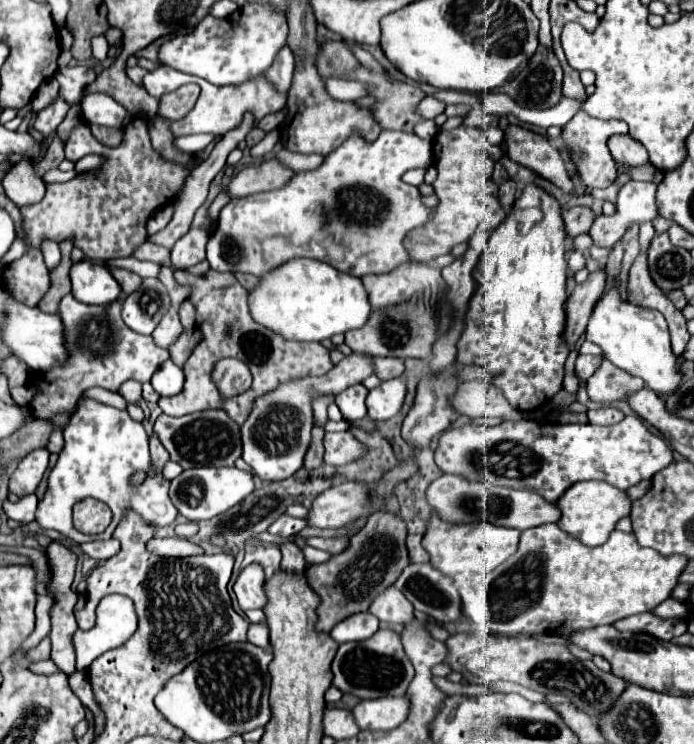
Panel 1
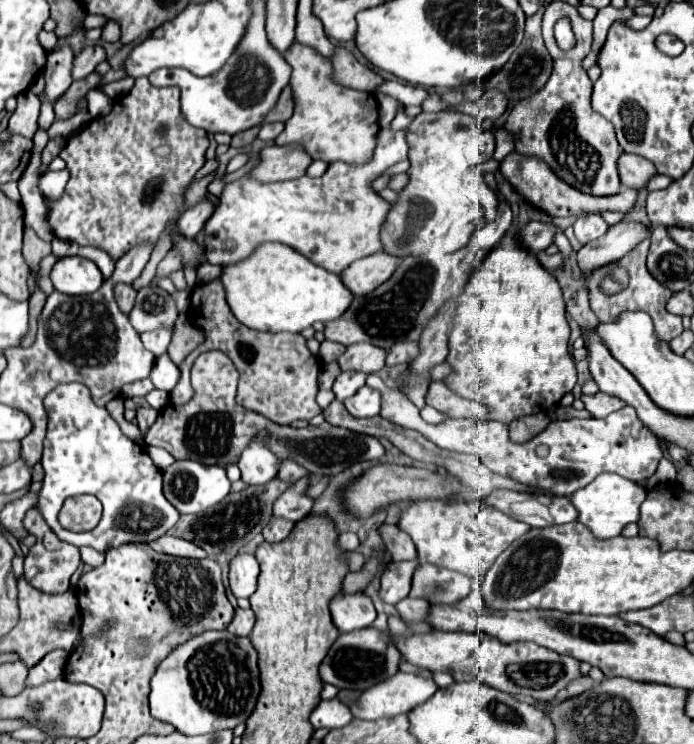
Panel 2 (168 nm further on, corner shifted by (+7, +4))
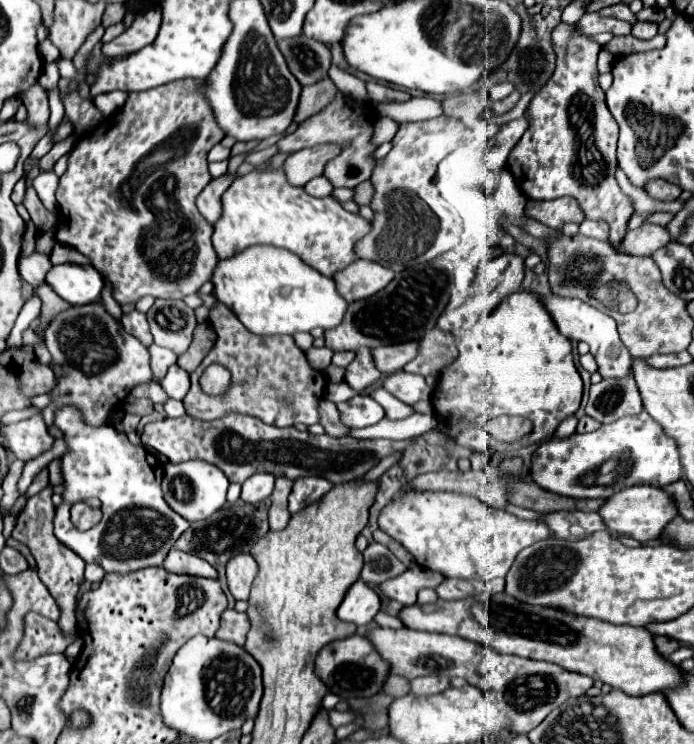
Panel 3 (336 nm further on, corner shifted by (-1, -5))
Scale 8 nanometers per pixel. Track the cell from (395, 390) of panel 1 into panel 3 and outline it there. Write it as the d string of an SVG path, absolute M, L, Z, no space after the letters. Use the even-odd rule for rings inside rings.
M356 395L350 401L336 405L340 411L340 421L346 427L368 427L384 417L384 409L370 395Z

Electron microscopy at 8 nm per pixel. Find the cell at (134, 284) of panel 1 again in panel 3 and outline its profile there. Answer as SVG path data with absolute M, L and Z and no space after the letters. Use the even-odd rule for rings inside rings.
M130 311L128 315L122 315L122 325L124 325L124 331L128 331L132 337L136 337L142 345L146 345L146 347L152 345L152 333L148 329L148 321L146 321L144 313Z

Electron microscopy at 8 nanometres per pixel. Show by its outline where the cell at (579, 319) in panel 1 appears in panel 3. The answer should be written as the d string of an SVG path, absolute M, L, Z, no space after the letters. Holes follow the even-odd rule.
M644 223L640 229L626 233L624 243L620 243L620 249L618 251L628 253L628 255L644 255L644 257L650 257L658 249L666 247L670 239L672 237L670 237L670 233L668 233L666 227L662 229L660 225Z

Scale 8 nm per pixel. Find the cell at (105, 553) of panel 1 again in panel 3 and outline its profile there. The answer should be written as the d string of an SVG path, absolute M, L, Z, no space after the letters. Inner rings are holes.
M96 563L86 565L86 573L84 573L84 577L86 577L86 581L90 581L90 583L100 583L102 577L104 577L104 569L102 569L100 565L96 565Z

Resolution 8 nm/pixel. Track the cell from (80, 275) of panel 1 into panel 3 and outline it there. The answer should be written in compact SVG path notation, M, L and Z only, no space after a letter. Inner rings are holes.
M54 265L46 275L46 283L72 305L96 303L104 289L104 279L92 265Z

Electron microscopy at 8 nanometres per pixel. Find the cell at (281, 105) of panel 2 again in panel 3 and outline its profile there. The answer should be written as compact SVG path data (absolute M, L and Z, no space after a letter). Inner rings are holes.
M328 77L322 79L320 83L316 83L316 85L302 87L300 105L298 105L298 111L296 111L294 121L296 123L302 123L304 119L320 113L328 103L332 103L332 99L336 97L336 93L338 93L338 89L332 83L332 79L328 79Z

